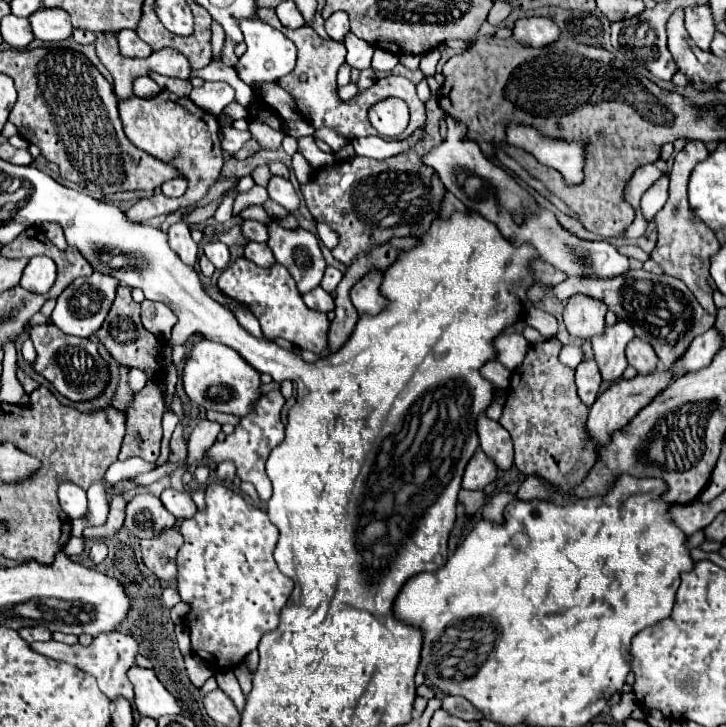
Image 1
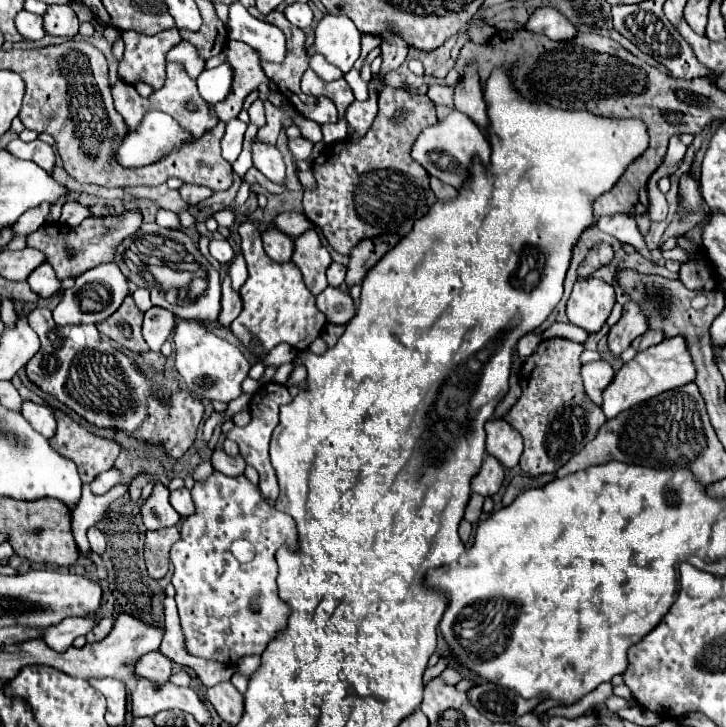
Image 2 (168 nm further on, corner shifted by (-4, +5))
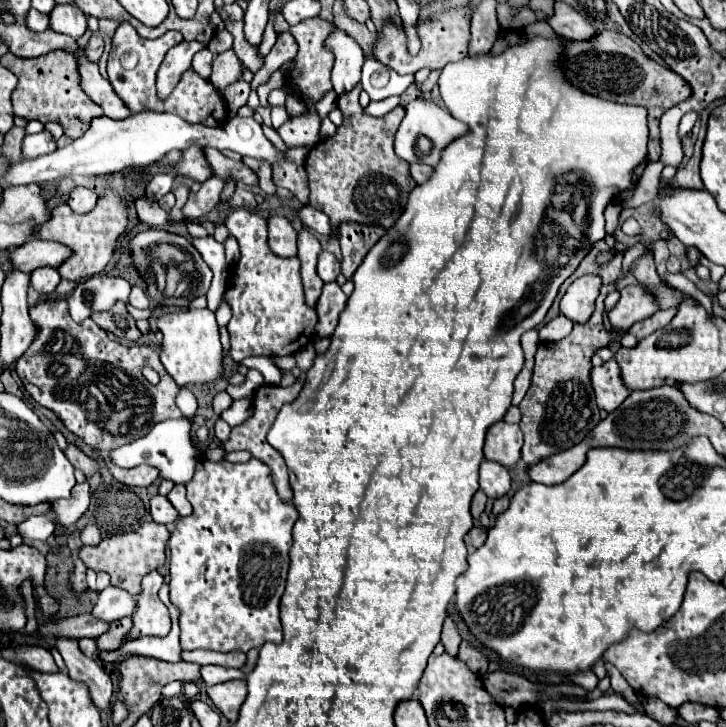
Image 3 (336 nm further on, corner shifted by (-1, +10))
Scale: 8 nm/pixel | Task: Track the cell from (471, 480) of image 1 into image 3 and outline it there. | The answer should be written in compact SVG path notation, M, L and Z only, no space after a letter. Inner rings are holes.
M482 460L480 464L480 488L488 498L498 498L510 490L508 470L492 460Z

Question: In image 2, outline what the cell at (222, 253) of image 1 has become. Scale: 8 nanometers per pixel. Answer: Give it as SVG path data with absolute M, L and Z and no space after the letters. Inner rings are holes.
M211 239L209 243L209 253L213 259L217 259L221 265L233 261L233 249L227 239Z

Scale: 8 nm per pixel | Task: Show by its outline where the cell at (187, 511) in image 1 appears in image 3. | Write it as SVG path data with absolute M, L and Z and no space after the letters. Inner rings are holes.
M176 484L176 486L172 488L172 492L168 494L168 500L170 500L172 506L178 510L180 516L188 516L188 514L192 512L192 506L190 506L190 502L188 502L188 498L186 498L186 488L184 488L182 484Z

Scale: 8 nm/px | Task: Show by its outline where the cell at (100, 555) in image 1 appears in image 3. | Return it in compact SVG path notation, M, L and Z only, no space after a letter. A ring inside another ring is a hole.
M88 524L86 528L82 528L82 542L84 544L90 544L90 546L96 546L100 544L100 530L94 526L94 524Z

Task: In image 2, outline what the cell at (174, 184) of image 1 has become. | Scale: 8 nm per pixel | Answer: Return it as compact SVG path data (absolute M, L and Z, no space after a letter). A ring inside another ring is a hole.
M183 185L183 187L179 189L179 193L181 193L181 199L183 199L187 205L197 205L197 203L201 203L203 199L211 197L215 191L209 189L209 187L199 187L199 185Z

